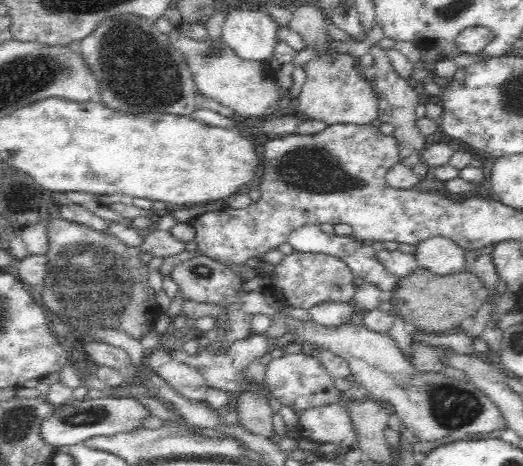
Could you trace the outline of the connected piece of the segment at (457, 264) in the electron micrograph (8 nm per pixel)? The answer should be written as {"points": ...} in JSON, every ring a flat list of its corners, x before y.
{"points":[[427,238,415,247,413,255,417,266,434,276,458,274,464,268,465,252,461,246,448,238]]}

